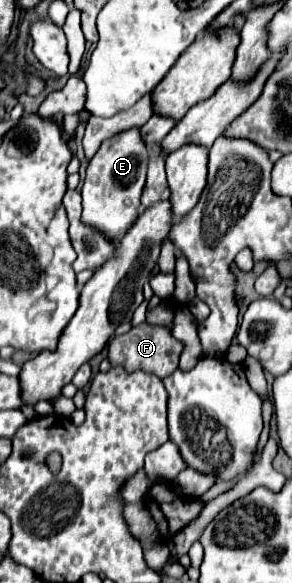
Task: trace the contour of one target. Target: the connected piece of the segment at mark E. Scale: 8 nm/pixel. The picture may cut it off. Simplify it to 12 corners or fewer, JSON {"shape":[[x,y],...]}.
{"shape":[[103,141],[81,189],[83,223],[117,241],[137,219],[147,145]]}

